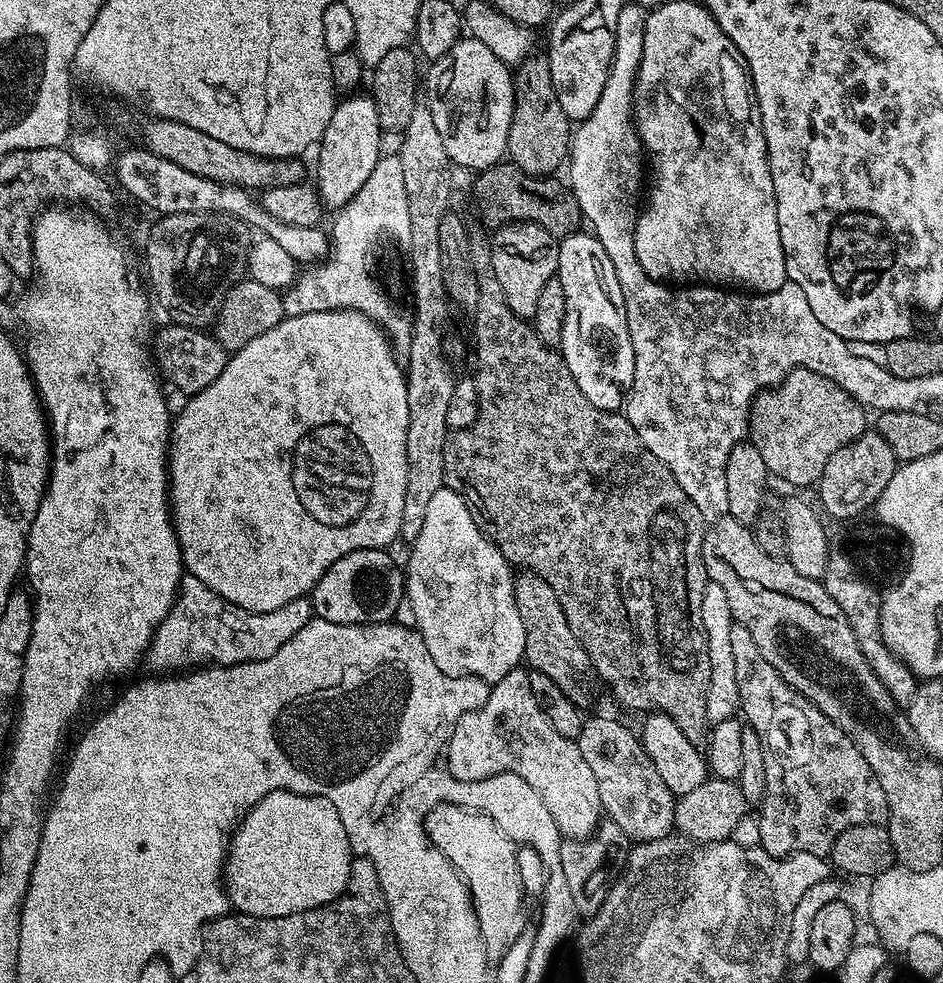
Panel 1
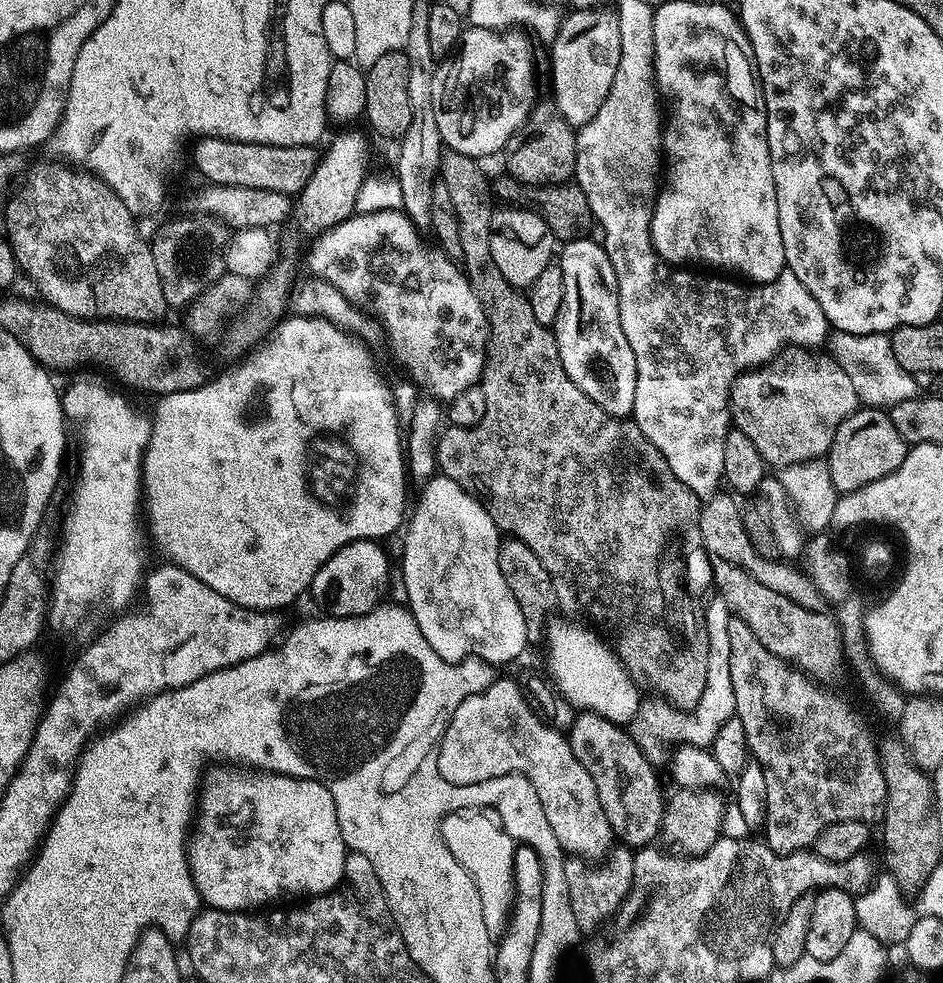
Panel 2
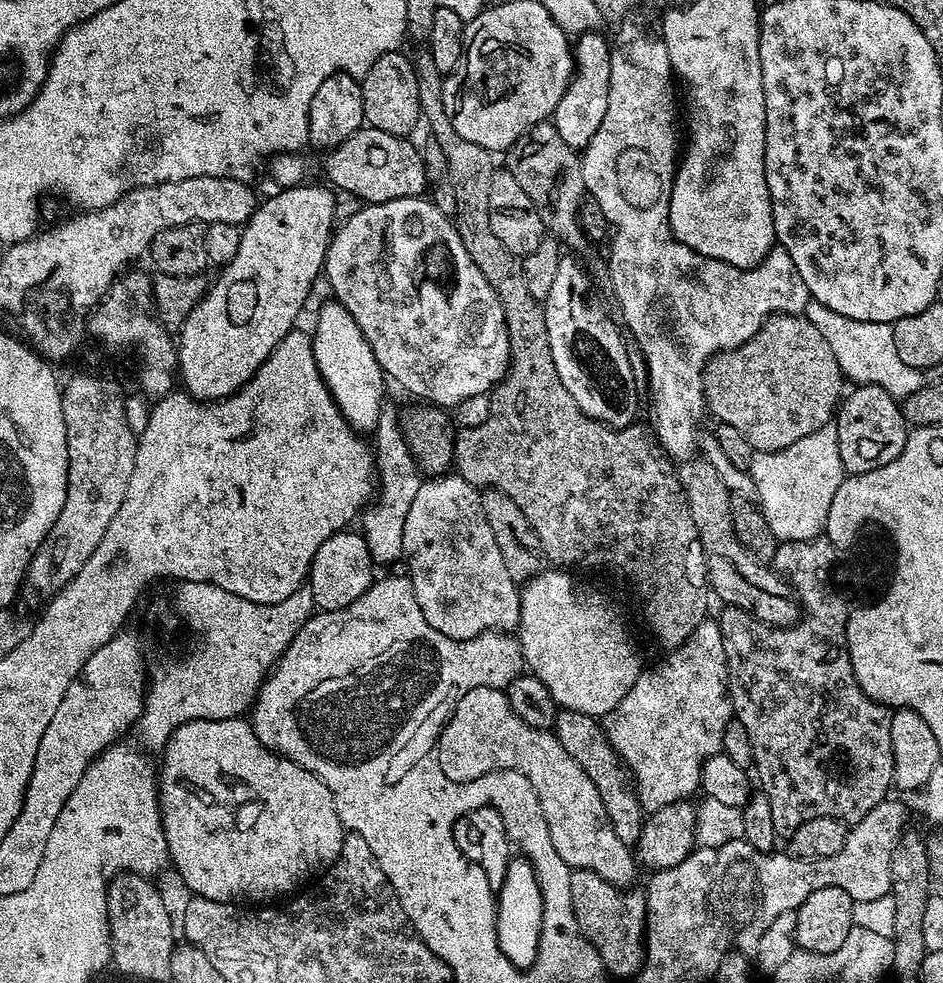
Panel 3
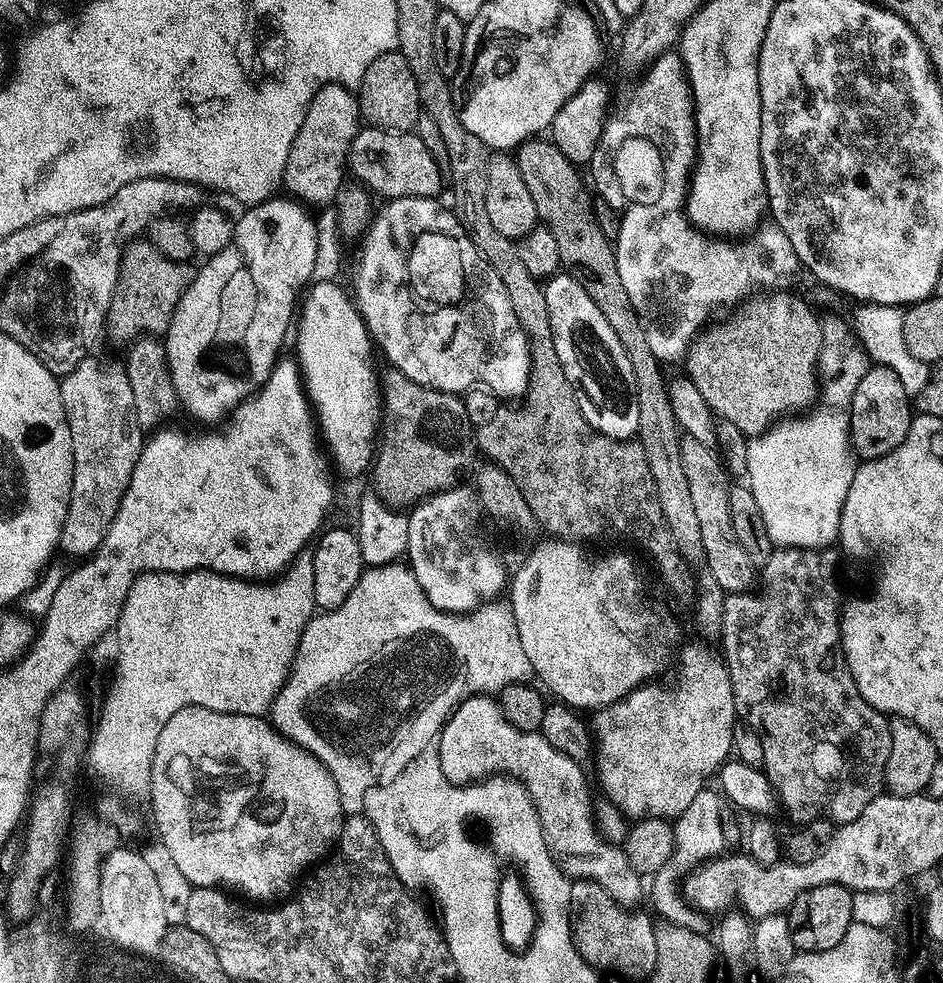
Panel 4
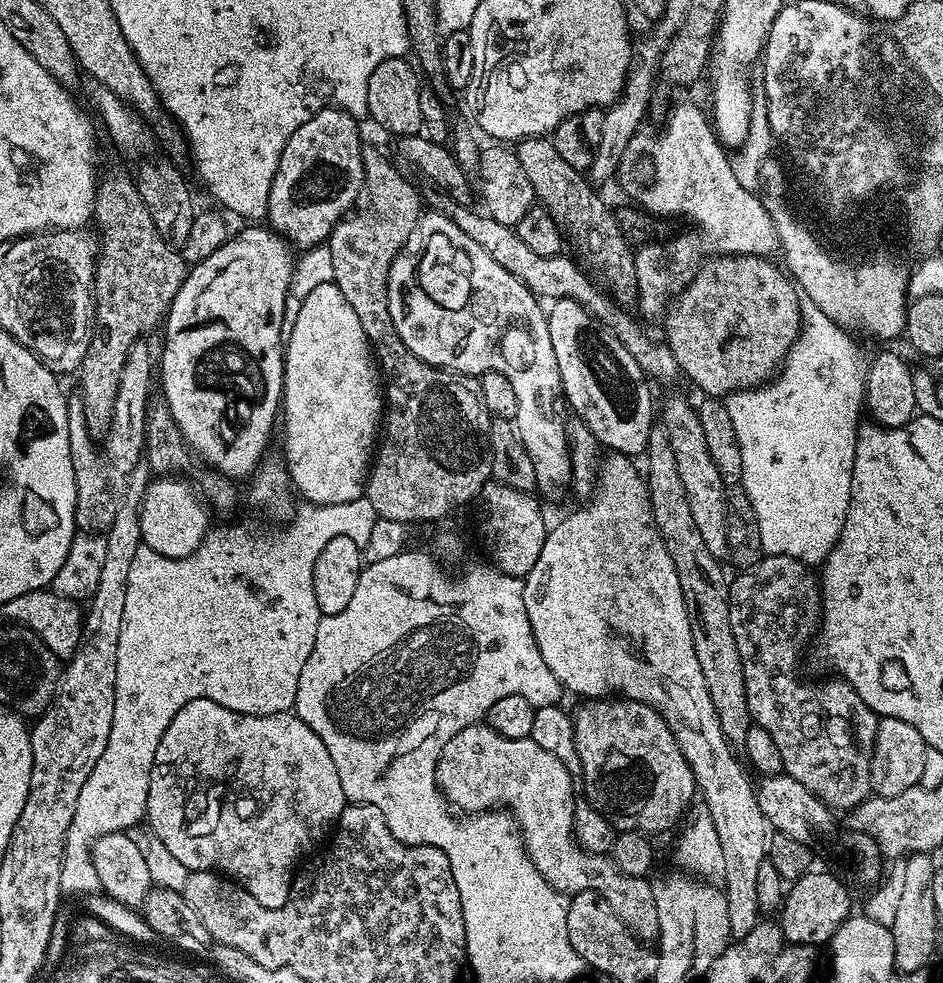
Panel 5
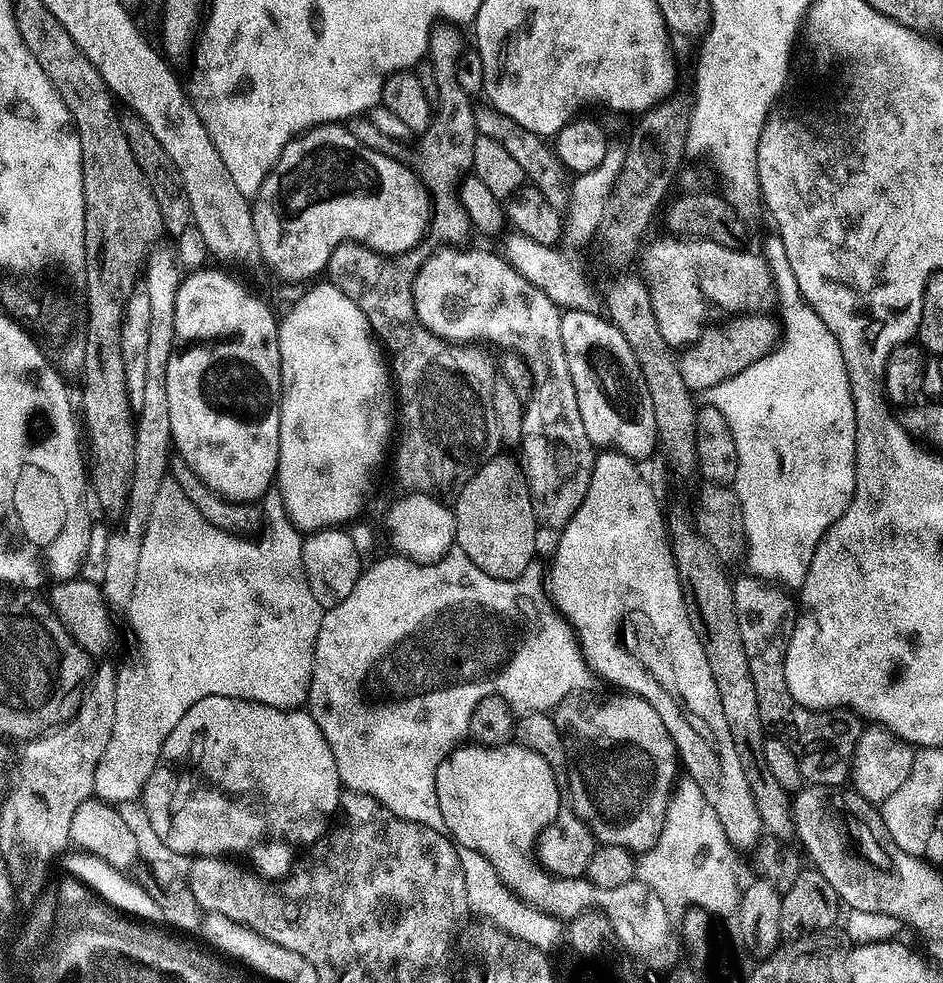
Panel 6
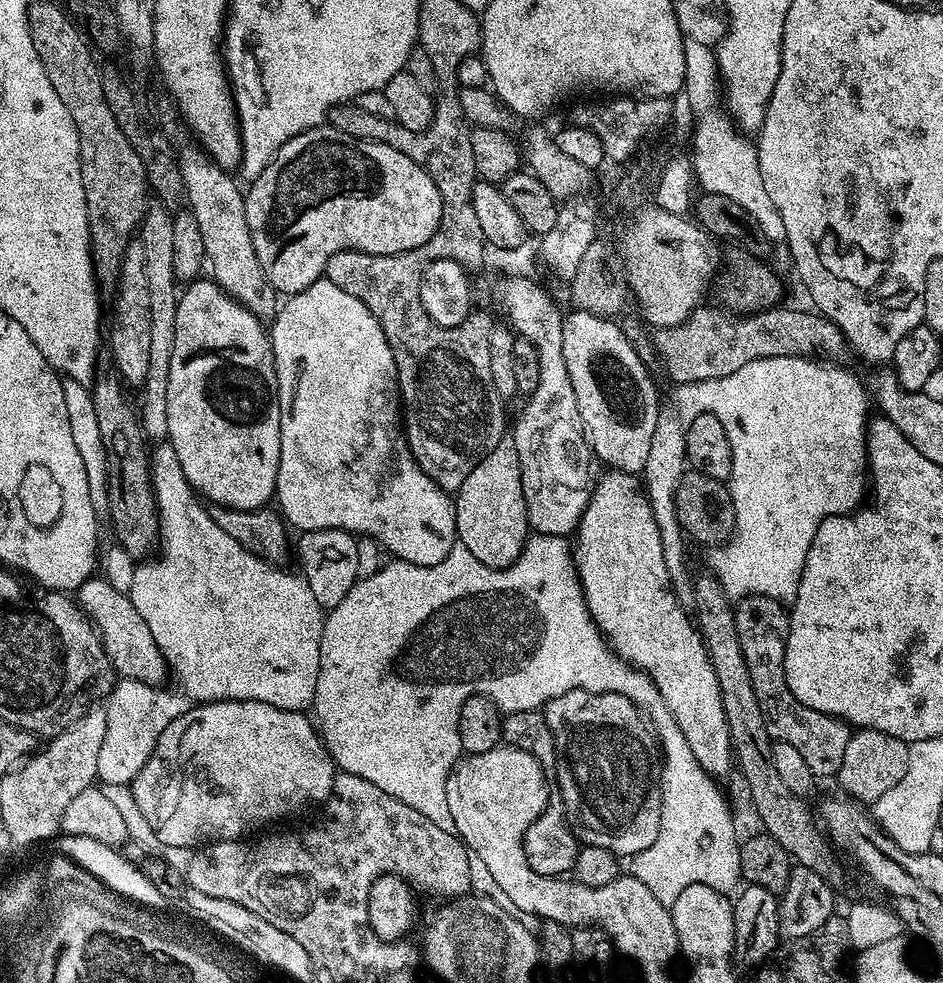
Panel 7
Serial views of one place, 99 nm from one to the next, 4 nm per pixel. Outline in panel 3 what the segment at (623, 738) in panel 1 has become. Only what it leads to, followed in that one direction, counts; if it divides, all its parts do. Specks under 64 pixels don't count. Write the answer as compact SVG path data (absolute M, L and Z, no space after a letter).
M560 708L556 713L554 735L562 750L566 750L566 754L570 754L570 758L574 758L574 762L578 762L578 766L586 770L590 782L598 786L598 794L602 794L602 802L606 806L606 814L610 818L614 834L618 834L624 844L636 845L642 834L646 813L640 805L640 797L636 795L634 781L628 769L624 767L614 746L610 746L606 738L603 723L590 714Z

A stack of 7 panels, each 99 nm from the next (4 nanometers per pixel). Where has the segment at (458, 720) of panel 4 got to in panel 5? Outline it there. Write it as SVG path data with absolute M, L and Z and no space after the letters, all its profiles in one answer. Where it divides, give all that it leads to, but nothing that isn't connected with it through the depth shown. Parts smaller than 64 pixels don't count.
M484 722L469 724L467 728L454 734L454 738L446 742L436 767L436 784L453 809L464 814L475 814L501 808L510 813L518 825L520 839L524 842L530 862L534 862L538 874L542 874L542 878L546 878L546 882L550 882L556 892L575 894L594 890L602 894L602 898L606 898L610 906L614 906L614 914L622 918L622 922L635 936L645 942L655 941L660 935L660 927L656 899L652 893L653 885L647 884L649 881L643 876L622 874L622 870L618 870L616 863L607 855L594 856L576 843L574 818L578 814L578 808L575 804L576 796L572 793L572 780L573 773L568 772L566 766L562 766L562 762L558 762L558 758L550 754L550 750L542 750L542 746L538 746L530 738L502 738Z

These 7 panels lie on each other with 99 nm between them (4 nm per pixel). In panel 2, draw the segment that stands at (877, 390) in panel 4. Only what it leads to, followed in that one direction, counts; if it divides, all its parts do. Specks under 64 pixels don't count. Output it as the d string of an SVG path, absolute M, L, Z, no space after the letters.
M857 407L845 418L842 426L838 426L834 442L828 447L826 463L830 470L830 482L840 494L858 490L870 482L878 482L878 478L886 478L886 474L902 466L909 447L902 434L894 430L894 422L890 422L885 409Z

